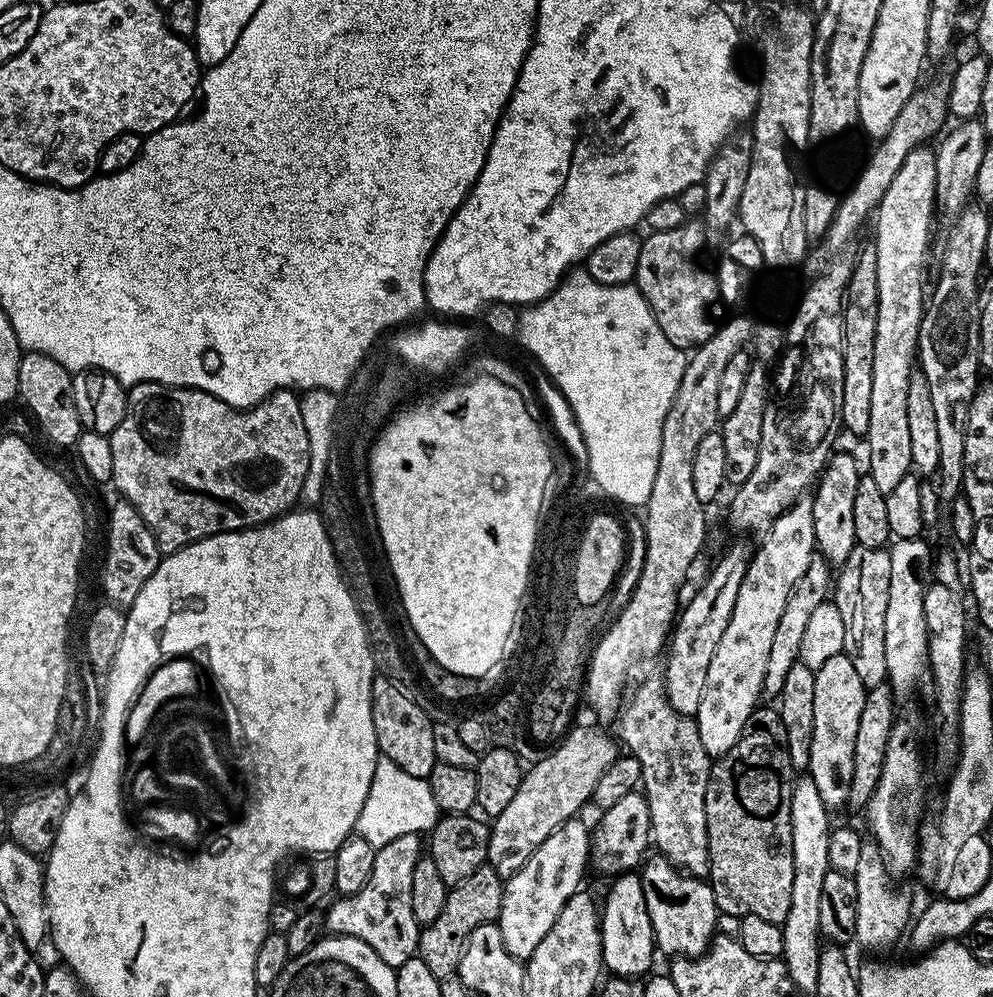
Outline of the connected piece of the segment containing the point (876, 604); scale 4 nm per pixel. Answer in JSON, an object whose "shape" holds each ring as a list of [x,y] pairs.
{"shape":[[[861,548],[850,550],[846,562],[839,565],[838,575],[834,580],[834,602],[842,610],[842,622],[846,622],[846,642],[843,655],[850,658],[850,663],[862,678],[864,689],[870,689],[885,683],[888,679],[886,670],[886,602],[890,602],[890,551],[883,548]]]}

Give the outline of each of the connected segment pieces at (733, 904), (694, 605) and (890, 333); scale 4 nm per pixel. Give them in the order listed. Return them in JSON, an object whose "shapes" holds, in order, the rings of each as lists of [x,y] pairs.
{"shapes":[[[[758,706],[752,711],[750,718],[746,718],[746,726],[742,730],[740,740],[734,742],[730,751],[713,763],[712,773],[706,786],[706,830],[708,831],[708,853],[710,854],[708,876],[714,890],[716,907],[723,915],[725,912],[728,916],[739,918],[746,914],[758,914],[758,918],[766,918],[766,922],[783,925],[786,914],[790,910],[790,889],[794,887],[794,850],[792,849],[792,827],[790,826],[790,798],[793,783],[794,769],[786,746],[786,726],[782,726],[782,718],[775,707]]],[[[744,544],[732,545],[728,553],[713,566],[712,573],[693,594],[692,601],[683,605],[675,621],[670,633],[670,643],[666,648],[668,661],[664,664],[662,683],[670,706],[674,706],[674,710],[683,716],[695,717],[698,702],[702,702],[702,690],[706,686],[706,670],[710,670],[710,658],[714,658],[714,650],[718,650],[718,642],[722,642],[722,634],[730,622],[730,614],[744,581],[748,561],[753,555],[751,547],[748,549]]],[[[931,147],[915,148],[898,174],[894,174],[894,182],[886,189],[880,205],[876,207],[876,257],[878,258],[878,322],[874,330],[874,387],[870,394],[870,426],[866,443],[868,443],[867,475],[874,478],[878,490],[885,494],[894,490],[902,478],[913,471],[910,458],[910,425],[906,418],[906,394],[910,391],[910,378],[914,365],[918,360],[918,334],[920,323],[926,307],[926,288],[924,292],[924,263],[928,260],[928,239],[932,236],[932,212],[936,206],[936,154]]]]}

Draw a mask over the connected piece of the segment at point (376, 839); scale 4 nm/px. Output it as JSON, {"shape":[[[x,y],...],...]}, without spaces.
{"shape":[[[379,755],[373,763],[370,790],[365,793],[361,813],[356,816],[357,835],[366,838],[375,848],[381,848],[404,834],[430,832],[439,817],[440,811],[428,781],[414,778],[390,759]]]}

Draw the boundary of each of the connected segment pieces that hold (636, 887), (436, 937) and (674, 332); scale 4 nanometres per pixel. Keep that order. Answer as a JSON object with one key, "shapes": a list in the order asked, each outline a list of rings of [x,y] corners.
{"shapes":[[[[635,871],[617,875],[611,882],[613,884],[604,896],[604,904],[602,900],[600,912],[600,945],[604,951],[602,964],[611,975],[640,978],[652,964],[652,952],[657,951],[650,914],[646,910],[646,894],[642,894],[642,882]]],[[[485,866],[474,870],[474,874],[470,874],[470,878],[466,878],[461,884],[449,887],[442,914],[438,914],[434,922],[423,925],[420,930],[418,955],[434,973],[434,978],[442,981],[455,977],[470,934],[474,934],[478,926],[499,921],[504,886],[505,881],[502,877],[493,868]]],[[[685,222],[676,229],[653,231],[643,237],[638,254],[638,270],[634,277],[637,290],[646,298],[650,310],[656,315],[662,334],[685,350],[695,349],[715,334],[712,307],[721,299],[716,277],[711,271],[696,268],[696,251],[704,244],[706,232],[699,223]]]]}

